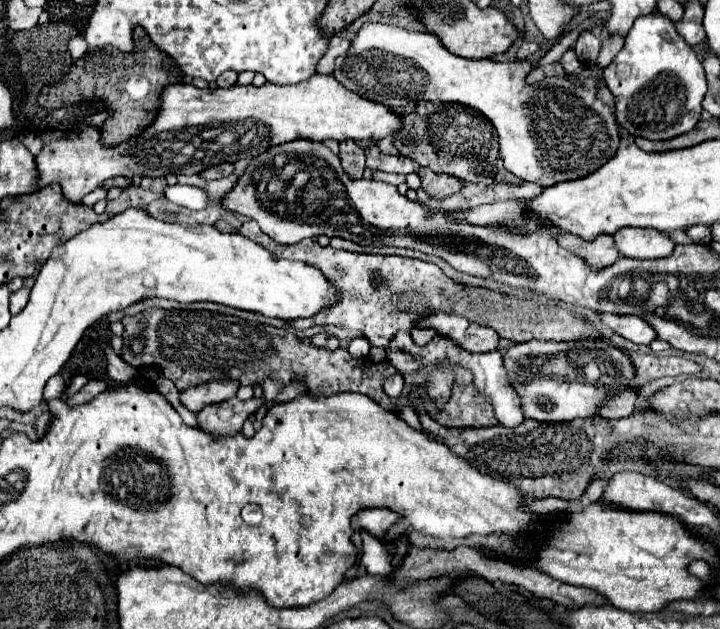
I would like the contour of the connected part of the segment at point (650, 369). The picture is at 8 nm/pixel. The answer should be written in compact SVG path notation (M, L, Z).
M622 349L632 365L634 365L634 381L630 387L644 387L646 383L660 379L660 377L676 377L676 375L696 375L702 371L702 367L690 359L684 357L660 357L654 353L638 353L638 351L628 351Z

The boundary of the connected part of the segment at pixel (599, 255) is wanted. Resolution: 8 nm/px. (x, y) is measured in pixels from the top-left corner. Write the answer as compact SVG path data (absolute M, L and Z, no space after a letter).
M544 227L544 229L550 231L558 239L558 243L562 247L568 247L570 253L584 259L592 271L606 269L606 267L610 267L612 263L616 263L622 257L618 253L618 249L614 245L614 239L610 235L600 235L594 243L582 243L580 237L576 237L571 233L556 233L554 227Z

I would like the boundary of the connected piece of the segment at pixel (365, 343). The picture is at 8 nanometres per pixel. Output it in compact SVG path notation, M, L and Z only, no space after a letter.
M358 337L358 339L354 339L354 341L348 345L348 351L350 351L350 355L354 355L356 359L366 357L368 351L370 351L370 341L368 341L366 337Z

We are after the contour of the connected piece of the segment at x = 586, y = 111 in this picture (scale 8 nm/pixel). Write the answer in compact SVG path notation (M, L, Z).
M366 23L352 47L336 59L334 77L346 89L356 95L370 99L374 103L382 103L386 107L402 107L410 99L412 101L440 101L440 103L460 103L476 109L486 115L486 119L494 125L500 143L500 157L504 167L512 171L522 181L538 183L540 187L550 187L560 181L578 179L600 165L604 165L618 149L620 133L616 127L616 119L612 107L596 97L598 83L582 73L570 73L568 77L546 77L534 85L526 83L530 73L530 63L514 61L514 63L494 63L490 59L464 59L452 55L442 41L432 33L414 33L394 25L382 23Z

